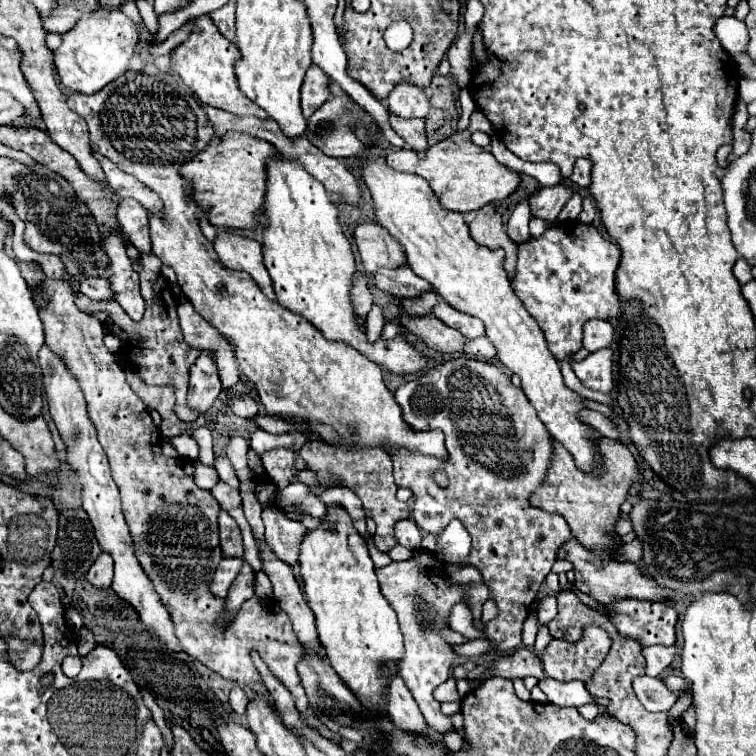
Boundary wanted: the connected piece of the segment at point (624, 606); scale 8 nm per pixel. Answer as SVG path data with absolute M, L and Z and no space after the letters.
M620 598L616 602L604 604L606 608L606 616L610 618L610 622L614 624L614 628L618 630L620 636L624 638L632 638L636 642L640 642L642 646L652 646L652 644L664 644L670 646L676 642L676 634L674 634L674 626L678 620L678 612L662 602L648 602L648 600L634 600L634 598Z

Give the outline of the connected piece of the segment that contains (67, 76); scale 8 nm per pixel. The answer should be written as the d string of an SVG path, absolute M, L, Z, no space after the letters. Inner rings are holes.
M120 10L84 16L70 32L64 34L62 46L54 52L54 68L60 76L60 82L74 92L86 96L96 94L106 84L126 74L138 40L138 28Z

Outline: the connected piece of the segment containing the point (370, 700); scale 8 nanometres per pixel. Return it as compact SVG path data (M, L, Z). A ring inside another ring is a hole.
M330 504L318 528L304 534L298 560L304 594L316 616L320 642L326 648L332 668L370 710L386 712L382 704L386 676L382 676L380 664L396 670L396 662L404 656L402 634L394 610L380 592L366 540L340 504Z

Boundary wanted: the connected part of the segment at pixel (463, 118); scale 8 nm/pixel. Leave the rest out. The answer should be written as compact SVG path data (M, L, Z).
M462 88L460 90L460 106L462 106L462 114L460 114L460 120L458 120L458 128L464 130L468 126L468 120L470 120L472 110L476 108L476 104L474 104L472 94L470 94L468 88Z

